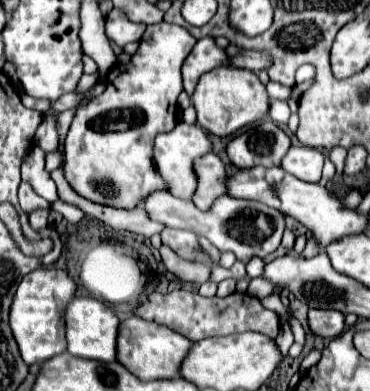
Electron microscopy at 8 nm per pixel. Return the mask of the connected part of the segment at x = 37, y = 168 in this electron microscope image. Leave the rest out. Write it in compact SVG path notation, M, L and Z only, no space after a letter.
M32 144L21 166L21 179L28 182L38 196L46 198L48 202L56 202L56 184L45 170L45 156L46 152L38 144Z

